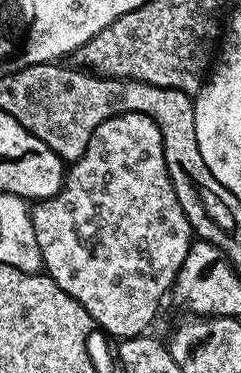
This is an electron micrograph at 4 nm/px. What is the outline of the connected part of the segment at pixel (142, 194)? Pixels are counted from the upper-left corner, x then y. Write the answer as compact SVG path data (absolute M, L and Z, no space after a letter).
M121 112L96 126L88 150L69 165L66 181L55 196L33 205L30 217L40 246L42 267L76 302L88 310L91 321L110 338L143 335L154 320L162 299L174 287L180 266L192 243L190 223L180 210L164 162L164 142L156 122L143 112Z

